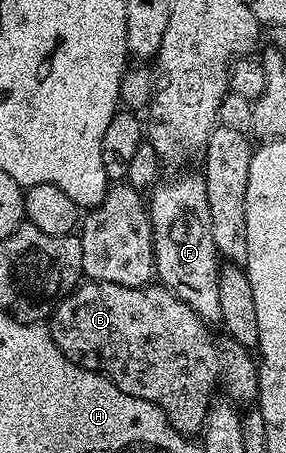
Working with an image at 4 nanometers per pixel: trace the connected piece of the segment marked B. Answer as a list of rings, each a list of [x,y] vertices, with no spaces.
[[[82,281],[76,290],[53,307],[47,325],[49,335],[67,360],[85,370],[96,370],[110,378],[123,392],[155,404],[165,413],[170,424],[186,436],[197,436],[204,431],[205,417],[215,401],[213,393],[220,382],[234,403],[253,404],[257,401],[258,363],[254,355],[232,341],[217,342],[216,336],[209,334],[210,327],[206,322],[160,284],[124,286]]]

